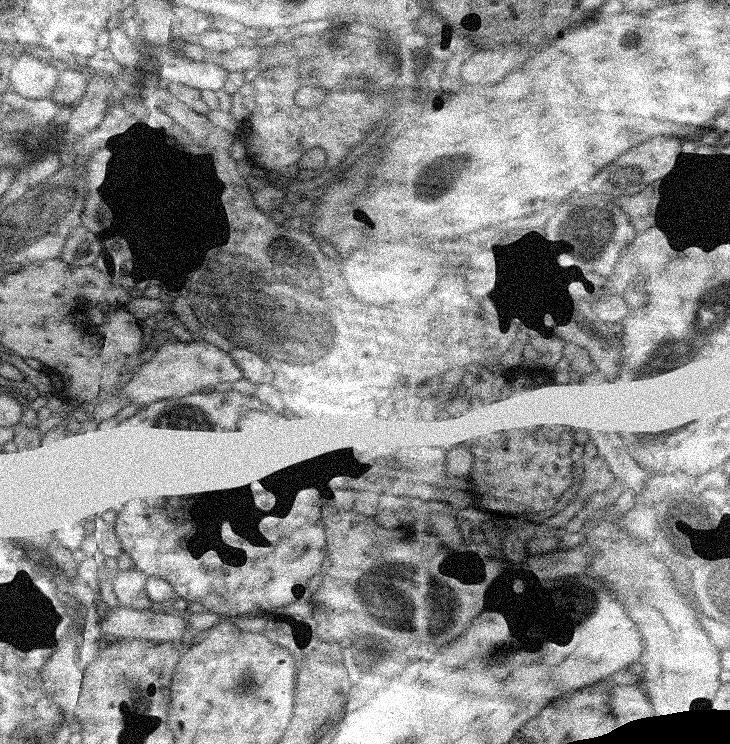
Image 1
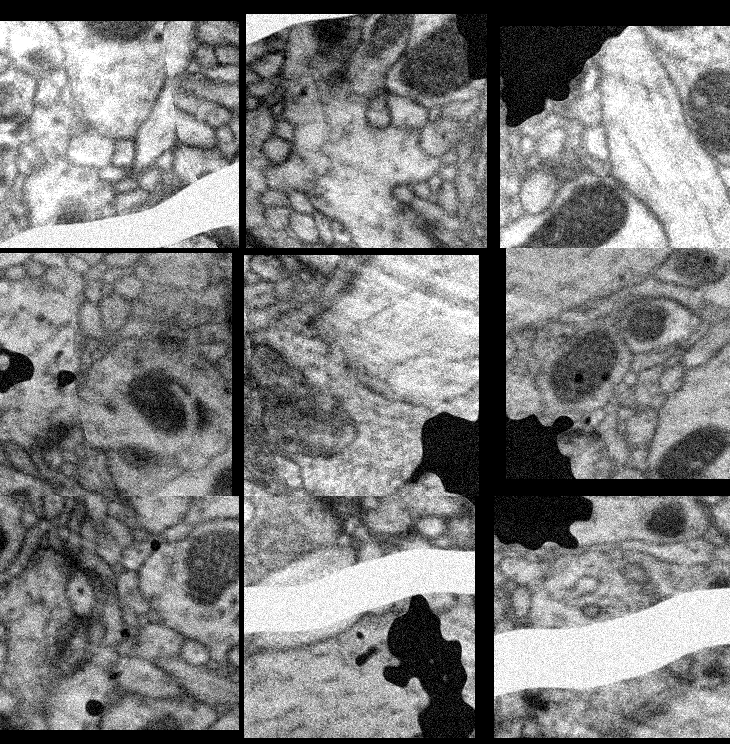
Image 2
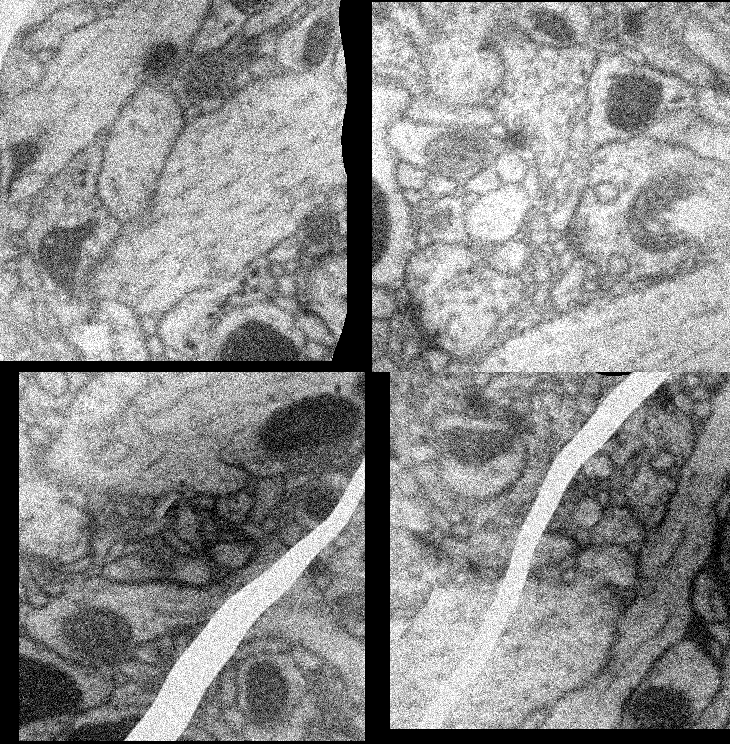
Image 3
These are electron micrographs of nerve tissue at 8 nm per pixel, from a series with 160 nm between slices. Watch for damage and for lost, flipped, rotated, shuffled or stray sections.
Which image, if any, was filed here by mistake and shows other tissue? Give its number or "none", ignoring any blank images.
none

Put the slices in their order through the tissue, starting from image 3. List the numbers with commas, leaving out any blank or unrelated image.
3, 2, 1

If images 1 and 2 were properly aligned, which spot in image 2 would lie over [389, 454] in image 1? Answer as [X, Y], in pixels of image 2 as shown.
[163, 263]

